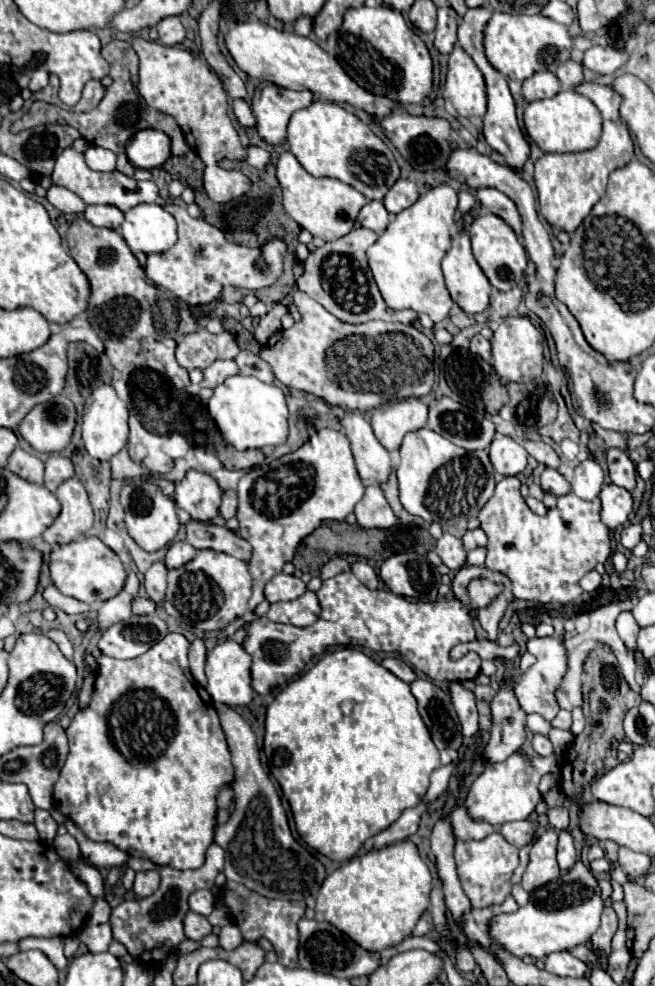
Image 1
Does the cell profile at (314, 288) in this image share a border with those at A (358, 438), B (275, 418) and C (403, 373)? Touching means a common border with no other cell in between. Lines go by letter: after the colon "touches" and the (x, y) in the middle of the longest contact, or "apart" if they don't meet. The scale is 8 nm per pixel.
A: apart
B: apart
C: touches (344, 321)

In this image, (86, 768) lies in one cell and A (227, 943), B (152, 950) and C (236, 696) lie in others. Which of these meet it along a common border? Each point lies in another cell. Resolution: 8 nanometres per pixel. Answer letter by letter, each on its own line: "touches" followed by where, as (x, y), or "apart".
A: apart
B: touches (190, 868)
C: touches (209, 694)

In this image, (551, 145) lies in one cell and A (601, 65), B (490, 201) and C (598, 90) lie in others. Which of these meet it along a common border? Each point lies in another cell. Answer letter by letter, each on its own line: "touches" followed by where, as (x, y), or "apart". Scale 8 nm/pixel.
A: apart
B: apart
C: touches (591, 101)

